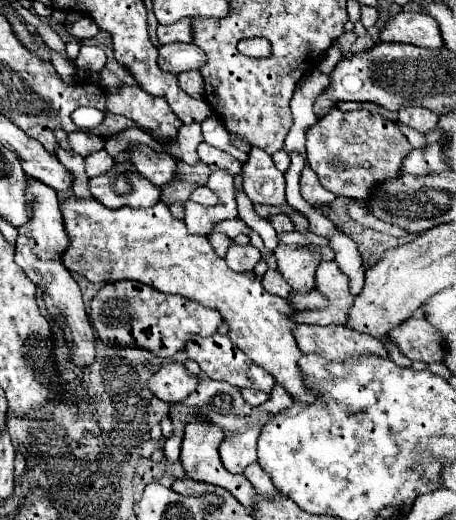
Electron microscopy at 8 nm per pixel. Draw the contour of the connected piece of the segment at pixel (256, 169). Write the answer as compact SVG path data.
M251 147L249 161L243 165L243 189L253 203L281 207L285 201L285 177L275 167L269 153Z

